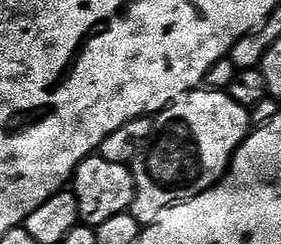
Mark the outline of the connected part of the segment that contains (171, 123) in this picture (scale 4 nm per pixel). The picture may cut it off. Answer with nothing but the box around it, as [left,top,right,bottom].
[132,90,252,226]

